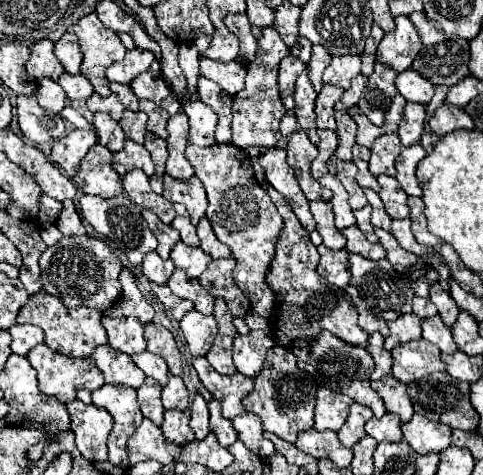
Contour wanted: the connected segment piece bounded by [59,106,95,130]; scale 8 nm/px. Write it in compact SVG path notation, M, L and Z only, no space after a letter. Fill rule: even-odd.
M65 106L59 114L61 114L65 120L69 120L75 128L89 128L89 130L95 130L95 128L93 128L89 122L85 122L85 120L83 120L71 106Z

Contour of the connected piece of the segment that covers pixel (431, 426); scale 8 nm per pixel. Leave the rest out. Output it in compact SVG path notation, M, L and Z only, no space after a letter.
M413 414L413 418L401 426L403 438L417 454L429 454L429 452L441 452L451 446L451 428L441 422L433 422L429 418L423 418L419 414Z

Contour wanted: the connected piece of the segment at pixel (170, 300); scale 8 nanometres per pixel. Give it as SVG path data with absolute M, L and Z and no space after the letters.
M151 284L151 288L153 288L155 296L163 302L163 306L171 312L171 316L173 316L175 320L181 320L183 314L193 308L193 302L191 302L191 300L183 300L183 298L179 298L179 296L175 296L175 294L169 290L169 286Z

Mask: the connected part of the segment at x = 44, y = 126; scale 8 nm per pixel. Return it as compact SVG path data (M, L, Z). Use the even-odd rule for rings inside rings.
M17 96L17 118L23 136L33 142L49 142L65 136L65 122L59 114L51 114L35 102L35 96Z

